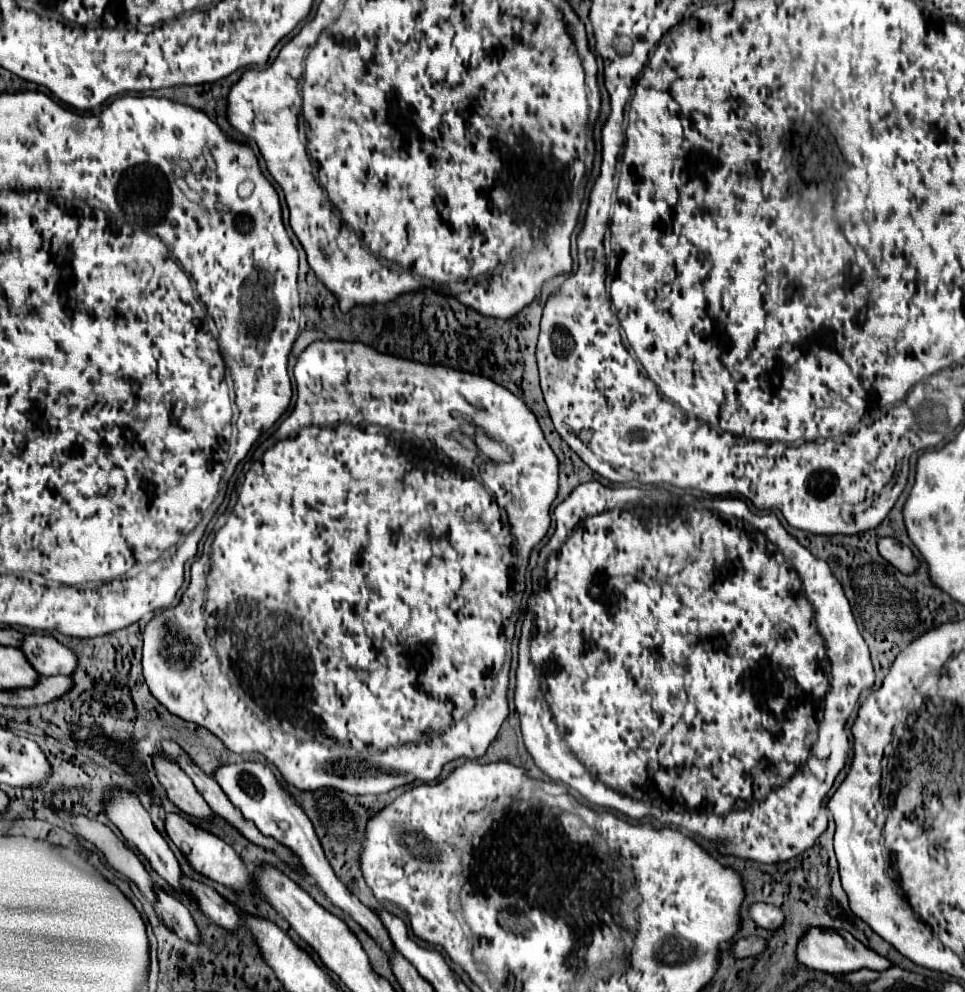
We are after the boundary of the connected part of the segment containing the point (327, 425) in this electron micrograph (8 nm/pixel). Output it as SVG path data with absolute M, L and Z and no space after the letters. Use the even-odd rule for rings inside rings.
M332 339L332 341L316 341L316 343L312 343L312 345L298 357L298 363L296 363L296 367L294 367L294 377L296 377L296 387L298 387L296 407L294 407L292 413L282 421L282 425L276 429L276 433L272 434L262 443L261 447L257 447L253 452L253 461L260 460L260 471L254 473L254 475L246 475L246 477L244 477L244 483L242 483L242 487L240 487L240 491L235 490L231 493L227 511L218 518L219 524L217 524L217 529L220 529L218 529L218 531L214 529L213 531L213 533L216 532L214 541L205 542L201 557L196 559L196 561L192 563L192 567L190 567L190 585L188 585L188 589L184 591L180 603L178 603L176 607L172 607L172 609L162 611L160 615L156 615L156 617L146 625L146 629L144 629L144 655L142 655L144 679L146 679L146 683L148 683L150 691L152 691L152 695L154 695L170 713L182 717L184 721L192 721L192 723L198 723L198 725L206 727L208 731L212 731L212 733L214 733L230 751L234 751L234 753L256 753L256 755L262 755L268 763L272 763L272 765L278 767L278 771L282 773L282 777L284 777L284 781L286 781L288 785L292 785L292 787L296 787L296 789L300 789L300 791L314 791L314 789L322 789L322 787L332 787L332 789L338 789L338 791L344 791L344 793L350 793L350 795L368 795L368 793L370 793L370 795L380 795L380 793L386 793L386 791L390 791L390 789L394 789L394 787L400 787L400 785L406 785L406 783L412 783L412 781L434 781L434 779L440 775L442 767L444 767L446 763L450 763L452 759L458 759L458 757L478 759L478 757L482 757L482 755L486 753L488 745L494 741L494 737L496 737L500 725L506 721L506 717L508 717L508 713L510 713L510 711L508 711L508 703L506 703L506 693L508 693L511 652L508 652L508 643L506 643L506 635L504 635L504 621L510 619L510 617L514 615L514 599L512 599L512 595L510 595L510 577L508 577L508 571L510 571L510 567L512 567L512 563L514 563L512 548L516 550L517 560L515 564L518 565L514 566L514 569L517 570L517 572L525 572L532 549L542 540L546 535L546 531L548 531L548 527L550 527L550 505L552 505L552 501L554 501L556 495L558 495L558 457L554 455L554 451L550 449L548 441L544 439L544 433L542 433L542 429L540 429L540 425L538 425L538 419L536 419L536 415L528 409L528 405L524 405L524 401L520 401L516 395L512 395L506 387L502 387L502 385L494 383L490 377L484 377L484 375L478 375L478 373L468 373L468 371L444 367L444 365L438 365L438 363L408 361L408 359L402 359L402 357L396 357L396 355L380 353L380 351L376 351L376 349L372 349L372 347L364 345L364 343L348 343L348 341L334 341L334 339ZM452 393L460 395L460 397L470 405L470 411L454 411L454 395L452 395ZM484 411L500 411L500 427L494 427L494 425L486 425L486 427L480 425L480 427L482 427L484 431L488 429L488 433L492 433L492 439L500 439L498 443L504 443L506 449L508 449L508 453L512 455L512 461L510 461L510 463L496 463L496 465L490 465L490 463L488 463L486 469L480 471L480 479L482 479L482 483L486 485L486 489L484 489L484 485L482 485L480 481L470 479L470 477L464 477L464 475L460 473L460 469L450 461L450 459L454 459L456 463L460 463L460 465L470 465L470 469L474 469L474 461L472 461L470 455L466 455L466 447L462 447L458 441L454 441L454 439L448 437L448 433L450 433L452 429L458 429L458 423L462 423L462 421L472 421L472 423L478 425L476 413L480 415L480 413L484 413ZM416 435L418 435L420 439L432 441L436 447L444 449L444 453L448 453L450 459L448 459L440 449L436 449L434 445L430 445L430 443L426 443L426 441L420 441ZM206 575L208 575L208 591L206 591L206 603L204 603L204 577L206 577ZM204 623L206 623L208 639L212 641L212 645L210 645L210 643L204 643ZM220 641L226 641L226 643L228 643L228 649L226 649L224 657L222 657L222 653L220 653ZM220 665L222 665L226 671L232 671L230 681L232 681L234 685L256 687L254 695L250 697L250 695L246 695L246 693L238 693L234 687L224 687L224 675L226 675L226 673L220 669ZM336 769L368 769L368 773L336 773Z

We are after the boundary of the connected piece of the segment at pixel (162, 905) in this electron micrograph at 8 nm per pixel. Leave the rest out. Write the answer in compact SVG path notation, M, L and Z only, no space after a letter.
M156 887L156 891L158 891L156 893L156 897L158 897L156 913L160 915L164 925L168 929L172 929L184 941L200 941L198 925L192 919L188 907L176 895L172 895L164 889L158 889L158 887Z

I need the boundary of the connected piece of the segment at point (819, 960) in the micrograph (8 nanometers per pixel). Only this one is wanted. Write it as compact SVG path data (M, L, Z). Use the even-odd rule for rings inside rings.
M810 929L798 945L798 959L800 963L812 967L812 969L820 969L820 971L828 971L828 973L852 973L858 969L872 969L872 971L884 971L890 969L892 963L882 957L876 955L872 949L864 947L856 937L852 937L846 931L830 931L830 929Z

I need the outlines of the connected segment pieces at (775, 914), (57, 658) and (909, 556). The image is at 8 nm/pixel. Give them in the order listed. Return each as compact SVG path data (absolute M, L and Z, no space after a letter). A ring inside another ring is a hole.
M766 903L752 905L750 915L762 929L768 929L768 931L776 931L784 923L784 913L778 907L766 905Z
M26 635L22 651L40 675L72 675L76 671L76 653L58 643L54 635Z
M886 537L886 539L878 541L878 551L880 551L880 555L886 561L890 561L902 573L914 573L920 567L920 559L914 557L914 553L910 551L910 547L908 545L902 545L896 539Z

